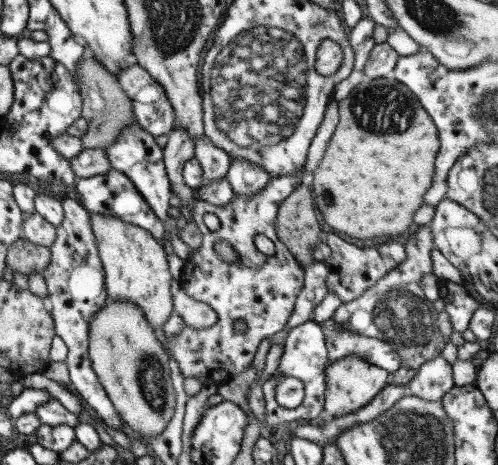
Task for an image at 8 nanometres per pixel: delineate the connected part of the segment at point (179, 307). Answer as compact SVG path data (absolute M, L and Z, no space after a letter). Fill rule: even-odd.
M179 279L171 280L170 296L174 312L182 318L185 325L197 331L213 326L217 314L207 304L196 302L187 297L182 290Z

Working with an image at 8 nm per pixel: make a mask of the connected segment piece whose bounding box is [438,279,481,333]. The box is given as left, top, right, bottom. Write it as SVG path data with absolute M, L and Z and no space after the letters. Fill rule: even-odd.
M439 279L438 289L441 299L444 300L444 311L449 317L452 330L461 333L469 328L469 319L481 307L481 301L468 294L466 285L458 285L450 280Z

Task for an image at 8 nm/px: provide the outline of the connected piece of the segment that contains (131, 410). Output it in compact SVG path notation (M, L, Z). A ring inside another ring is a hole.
M105 302L89 320L87 334L91 369L123 422L149 441L166 427L175 406L169 360L163 344L141 309L132 303Z

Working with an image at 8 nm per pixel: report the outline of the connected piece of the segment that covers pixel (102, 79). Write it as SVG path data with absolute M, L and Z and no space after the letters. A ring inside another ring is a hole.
M84 55L75 64L74 81L77 83L81 98L81 118L87 123L87 132L81 136L83 149L105 148L113 144L115 138L121 134L123 128L127 128L134 120L131 101L121 90L113 74L109 74L94 57Z

